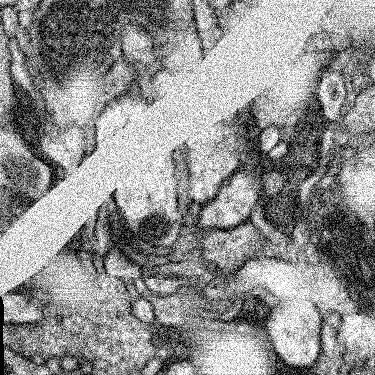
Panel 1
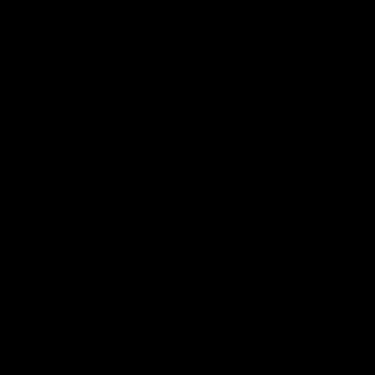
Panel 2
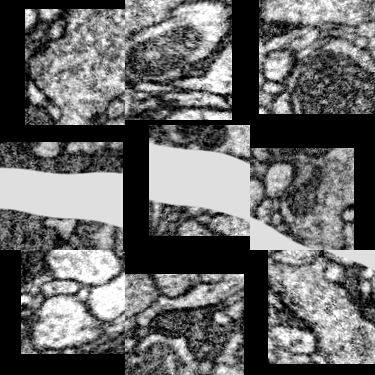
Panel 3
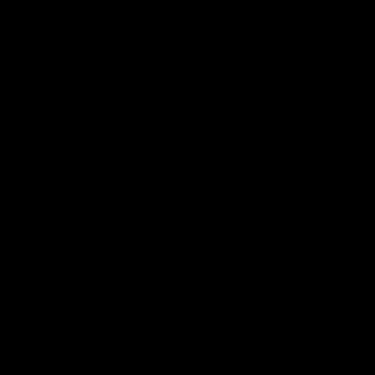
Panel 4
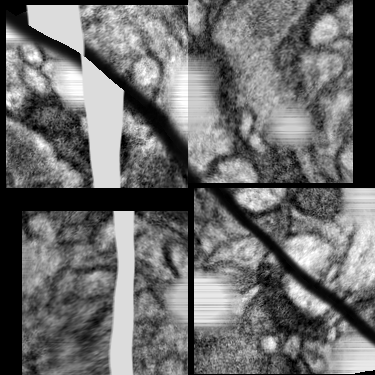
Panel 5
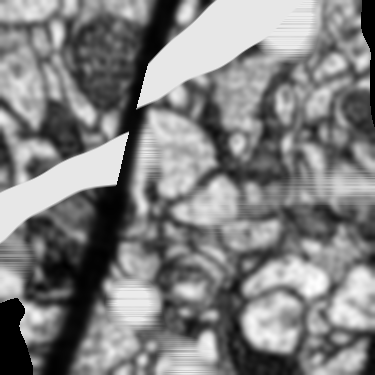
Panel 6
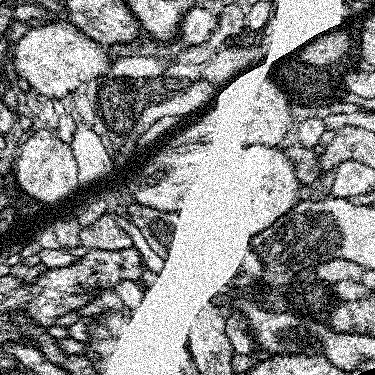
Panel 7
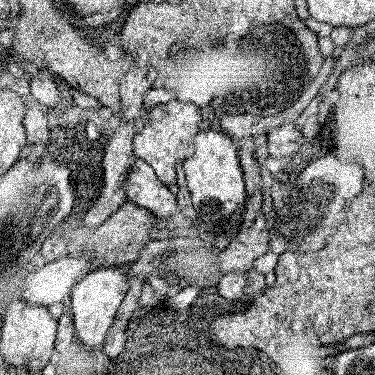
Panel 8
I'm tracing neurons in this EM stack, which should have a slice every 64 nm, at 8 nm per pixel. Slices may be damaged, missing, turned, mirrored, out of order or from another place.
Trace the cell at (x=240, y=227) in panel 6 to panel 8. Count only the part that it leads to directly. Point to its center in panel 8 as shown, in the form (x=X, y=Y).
(x=115, y=244)

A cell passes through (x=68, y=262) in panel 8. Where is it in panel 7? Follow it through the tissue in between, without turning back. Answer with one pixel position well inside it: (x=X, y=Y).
(x=93, y=166)

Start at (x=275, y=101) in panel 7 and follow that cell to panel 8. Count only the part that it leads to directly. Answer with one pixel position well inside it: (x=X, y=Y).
(x=167, y=135)

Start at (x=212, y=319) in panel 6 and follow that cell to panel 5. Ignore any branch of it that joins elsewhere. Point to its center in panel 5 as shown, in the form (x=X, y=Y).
(x=239, y=301)

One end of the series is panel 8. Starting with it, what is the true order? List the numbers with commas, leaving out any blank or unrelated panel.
8, 3, 1, 6, 5, 7

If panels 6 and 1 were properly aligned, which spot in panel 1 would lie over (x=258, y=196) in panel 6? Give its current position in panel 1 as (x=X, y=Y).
(x=279, y=185)

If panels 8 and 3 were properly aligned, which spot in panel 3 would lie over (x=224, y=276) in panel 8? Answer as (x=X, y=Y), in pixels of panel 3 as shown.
(x=103, y=148)

